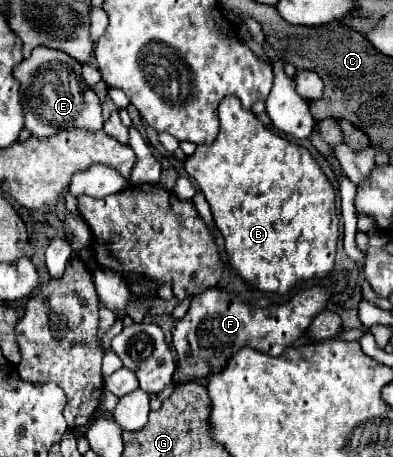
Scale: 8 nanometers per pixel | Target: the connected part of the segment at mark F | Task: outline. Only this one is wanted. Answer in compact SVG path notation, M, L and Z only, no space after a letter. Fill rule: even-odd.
M322 287L300 291L290 303L272 305L266 309L248 309L248 303L232 297L224 289L206 289L194 295L186 315L172 327L172 345L178 361L174 371L174 383L184 385L192 379L206 379L212 373L220 373L228 359L242 347L252 347L268 355L280 355L286 347L300 341L312 317L324 311L330 293Z

